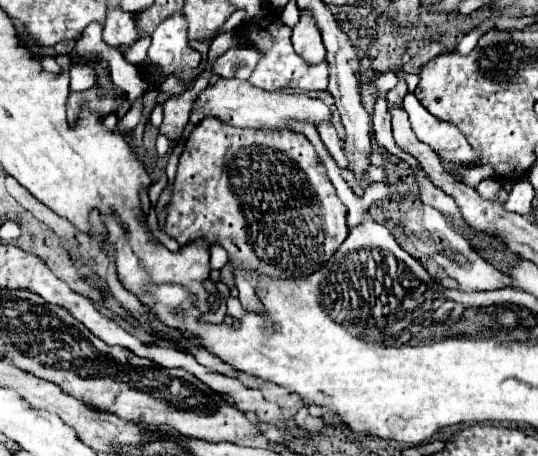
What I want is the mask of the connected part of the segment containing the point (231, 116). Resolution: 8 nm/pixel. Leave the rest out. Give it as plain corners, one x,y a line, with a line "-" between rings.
217,79
213,85
207,85
201,95
193,101
191,111
191,127
201,123
205,117
215,117
221,123
235,125
235,127
251,127
251,129
281,129
287,127
289,119
307,121
317,125
321,121
331,121
329,107
319,99
311,99
307,95
289,95
283,91
263,91
249,81
241,79

